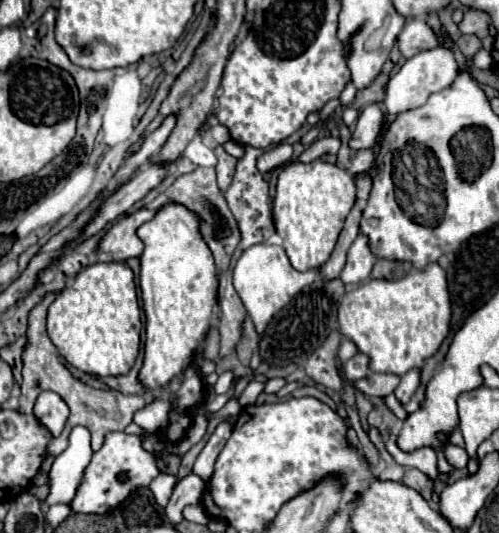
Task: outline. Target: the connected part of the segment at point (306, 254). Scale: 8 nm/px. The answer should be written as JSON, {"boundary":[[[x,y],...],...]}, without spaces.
{"boundary":[[[325,161],[287,163],[277,177],[277,193],[273,199],[275,231],[283,237],[283,247],[297,271],[321,267],[343,229],[343,221],[355,203],[355,181],[337,165]]]}

